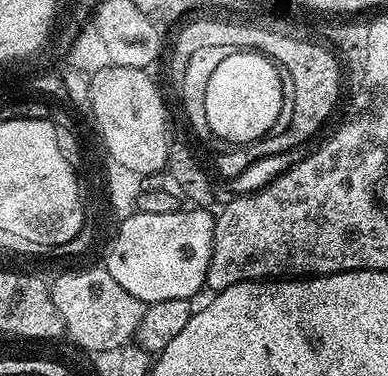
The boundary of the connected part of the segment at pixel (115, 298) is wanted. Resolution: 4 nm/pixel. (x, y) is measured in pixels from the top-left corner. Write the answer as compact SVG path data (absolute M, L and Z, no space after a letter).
M102 265L60 276L52 283L52 294L65 334L70 334L86 353L126 346L135 338L146 316L147 304L132 297L132 293L128 293L128 289Z

